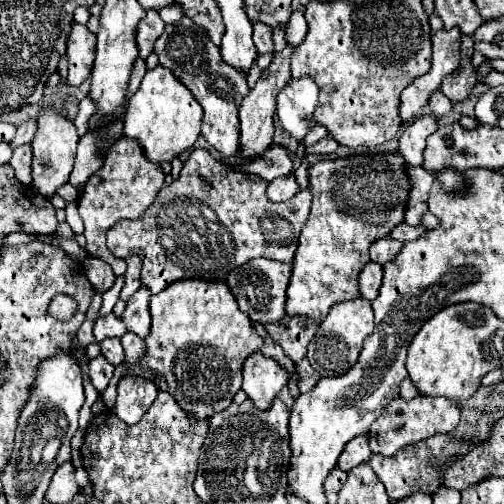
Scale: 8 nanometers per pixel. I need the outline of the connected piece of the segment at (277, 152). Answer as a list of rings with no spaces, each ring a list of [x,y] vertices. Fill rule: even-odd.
[[[273,145],[261,155],[261,161],[253,161],[249,165],[236,164],[237,171],[255,173],[265,181],[273,181],[277,177],[287,177],[293,173],[293,161],[283,145]]]

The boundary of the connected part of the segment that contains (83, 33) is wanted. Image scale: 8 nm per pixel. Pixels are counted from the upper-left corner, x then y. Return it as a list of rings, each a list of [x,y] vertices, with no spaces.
[[[73,23],[73,31],[67,41],[67,59],[69,59],[69,77],[67,83],[79,87],[91,73],[91,63],[95,61],[95,33],[87,25]]]

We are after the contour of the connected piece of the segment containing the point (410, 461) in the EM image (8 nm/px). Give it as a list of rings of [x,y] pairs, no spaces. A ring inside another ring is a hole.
[[[435,435],[435,437],[431,437],[423,443],[399,449],[393,457],[371,455],[371,459],[367,463],[373,467],[379,481],[387,487],[389,497],[393,501],[397,501],[397,499],[403,499],[403,495],[409,495],[409,493],[415,493],[415,491],[423,491],[423,493],[437,491],[443,485],[443,471],[447,469],[451,459],[463,457],[469,449],[473,449],[479,443],[481,441],[477,437],[467,441],[467,439],[457,439],[453,435]]]

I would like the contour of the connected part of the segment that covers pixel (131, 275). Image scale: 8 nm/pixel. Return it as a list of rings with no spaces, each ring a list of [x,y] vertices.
[[[129,255],[127,257],[125,285],[121,289],[121,299],[127,301],[139,287],[141,287],[141,259],[137,255]]]

